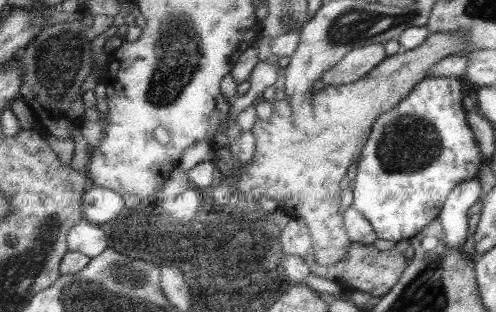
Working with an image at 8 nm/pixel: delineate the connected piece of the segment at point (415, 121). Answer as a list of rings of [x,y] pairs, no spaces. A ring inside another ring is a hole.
[[[425,78],[419,81],[387,113],[372,125],[357,162],[355,178],[350,186],[351,206],[367,219],[376,238],[397,242],[410,239],[428,222],[437,219],[448,193],[459,182],[475,178],[479,171],[479,154],[474,138],[465,123],[461,104],[461,81],[456,78]]]

